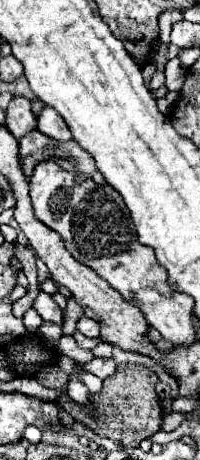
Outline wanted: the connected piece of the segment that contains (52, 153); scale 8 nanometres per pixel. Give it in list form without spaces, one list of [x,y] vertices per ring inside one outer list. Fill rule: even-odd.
[[[38,129],[20,139],[20,153],[28,177],[32,175],[36,161],[54,161],[62,169],[76,175],[92,177],[96,173],[96,161],[74,139],[52,141],[50,137],[44,137]]]

